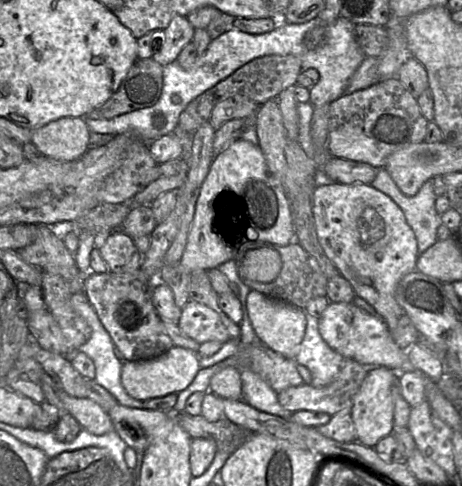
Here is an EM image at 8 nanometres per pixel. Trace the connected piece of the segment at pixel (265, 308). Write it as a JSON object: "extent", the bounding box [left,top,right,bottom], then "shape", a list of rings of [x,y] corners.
{"extent":[246,290,307,359],"shape":[[[254,290],[247,295],[246,309],[257,337],[265,346],[289,359],[297,356],[307,325],[303,309]]]}

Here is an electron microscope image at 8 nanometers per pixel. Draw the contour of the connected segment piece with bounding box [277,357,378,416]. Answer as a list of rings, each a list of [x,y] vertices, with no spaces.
[[[343,357],[339,372],[329,385],[321,388],[315,388],[310,384],[289,387],[277,393],[278,402],[284,410],[291,413],[301,410],[323,412],[330,416],[338,412],[350,413],[354,396],[359,390],[367,373],[374,367],[378,366],[365,366],[352,359]]]

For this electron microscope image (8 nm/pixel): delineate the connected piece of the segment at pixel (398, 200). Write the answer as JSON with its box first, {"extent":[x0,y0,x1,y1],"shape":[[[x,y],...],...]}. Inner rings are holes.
{"extent":[371,168,441,256],"shape":[[[380,168],[371,186],[389,196],[403,211],[418,243],[418,256],[436,243],[441,215],[435,208],[433,179],[426,181],[414,195],[404,194],[388,171]]]}

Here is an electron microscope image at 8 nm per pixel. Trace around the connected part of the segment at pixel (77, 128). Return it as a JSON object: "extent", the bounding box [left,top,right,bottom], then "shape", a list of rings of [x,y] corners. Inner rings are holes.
{"extent":[31,117,90,161],"shape":[[[63,117],[31,133],[31,143],[51,160],[74,161],[90,148],[90,131],[83,117]]]}

